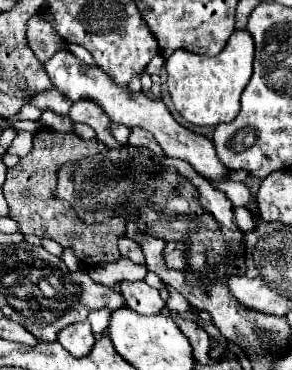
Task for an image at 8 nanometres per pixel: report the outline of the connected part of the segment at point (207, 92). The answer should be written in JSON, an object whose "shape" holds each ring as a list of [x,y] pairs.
{"shape":[[[235,31],[225,49],[215,55],[195,55],[185,49],[177,49],[165,63],[167,89],[177,113],[197,127],[215,127],[219,123],[231,123],[239,113],[239,97],[253,73],[255,45],[249,31]]]}

